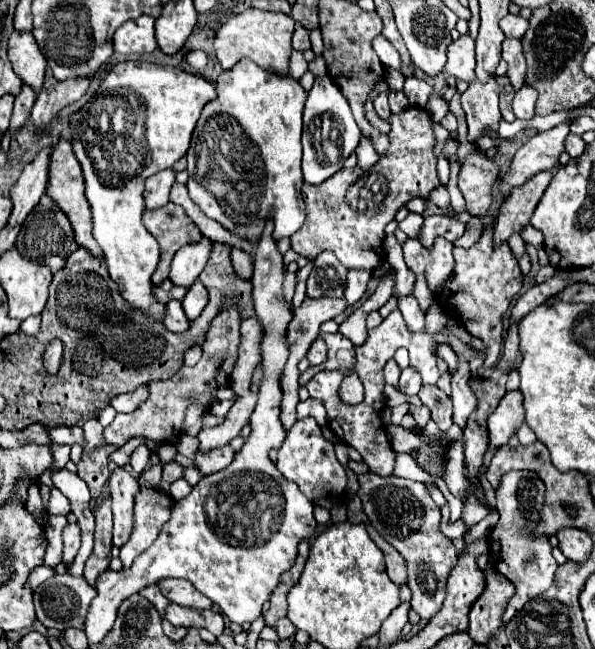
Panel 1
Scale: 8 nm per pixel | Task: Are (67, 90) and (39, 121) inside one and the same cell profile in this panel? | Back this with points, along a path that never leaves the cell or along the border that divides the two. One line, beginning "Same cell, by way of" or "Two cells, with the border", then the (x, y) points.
Same cell, by way of (53, 106)

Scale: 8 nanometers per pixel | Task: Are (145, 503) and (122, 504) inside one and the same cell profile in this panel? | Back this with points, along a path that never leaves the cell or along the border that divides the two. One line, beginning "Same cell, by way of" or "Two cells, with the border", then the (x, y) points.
Two cells, with the border (120, 548), (130, 538), (131, 530), (133, 527), (133, 508), (135, 505), (135, 494), (138, 494), (138, 491), (141, 488)

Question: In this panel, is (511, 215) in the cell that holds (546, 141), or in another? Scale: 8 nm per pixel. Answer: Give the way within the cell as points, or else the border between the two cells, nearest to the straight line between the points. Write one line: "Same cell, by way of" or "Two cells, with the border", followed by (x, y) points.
Two cells, with the border (507, 197), (516, 187), (526, 184), (534, 175), (536, 175), (536, 173), (541, 173), (545, 170), (553, 170)

